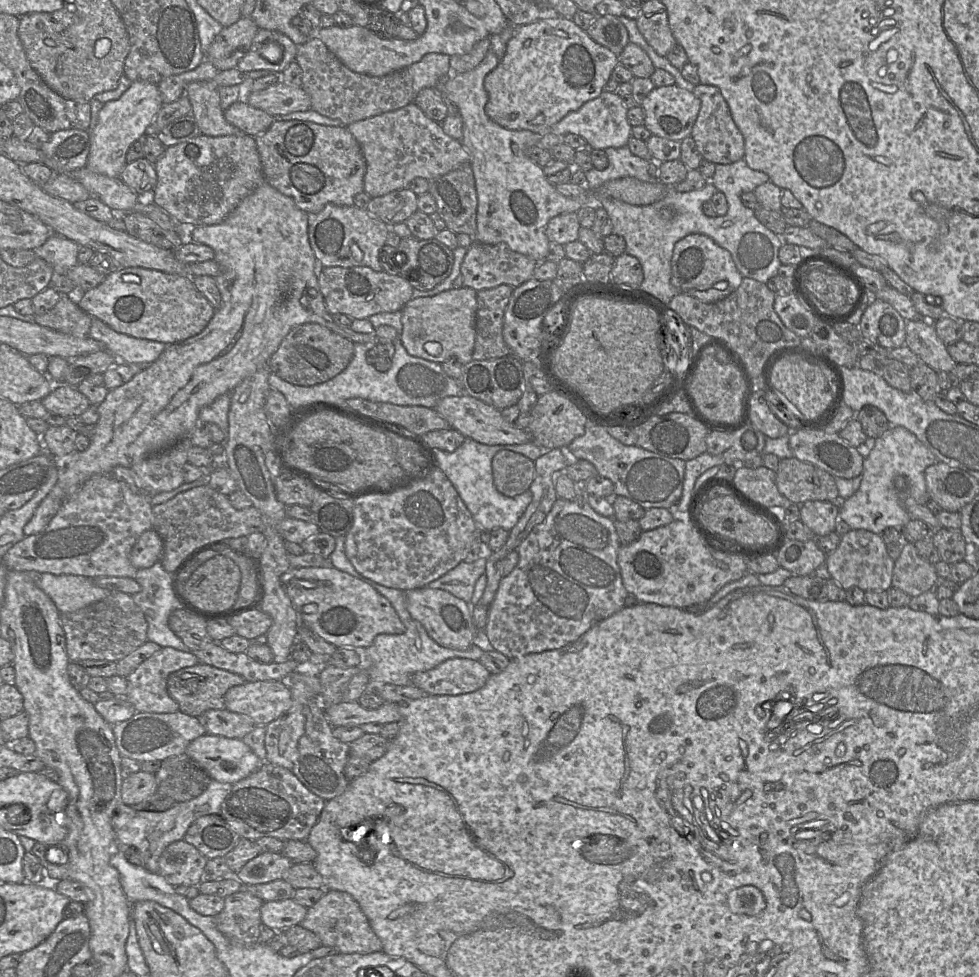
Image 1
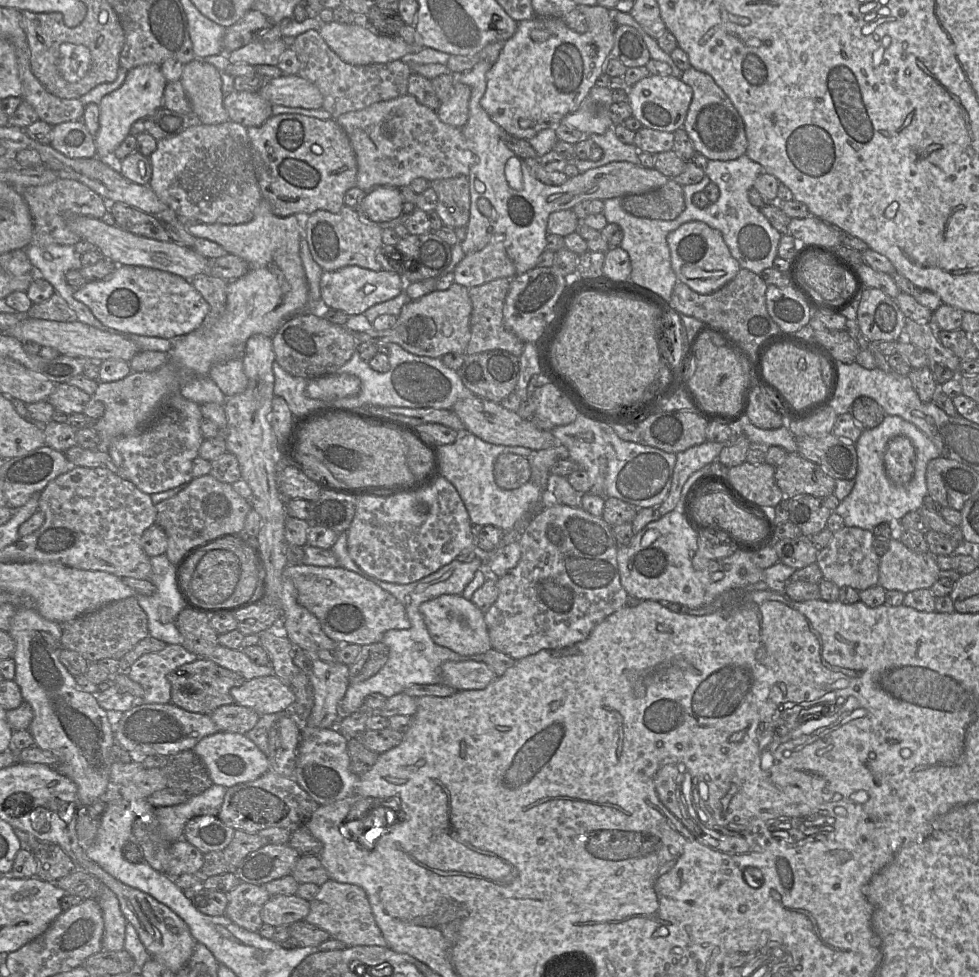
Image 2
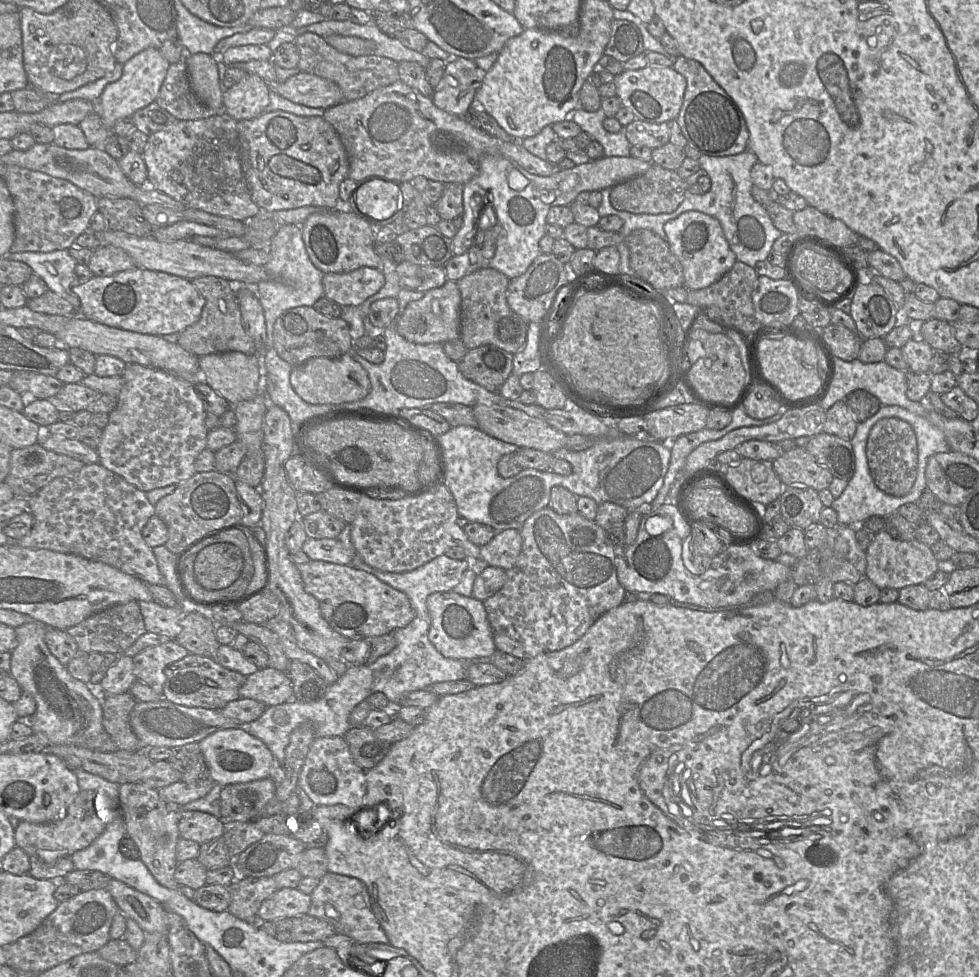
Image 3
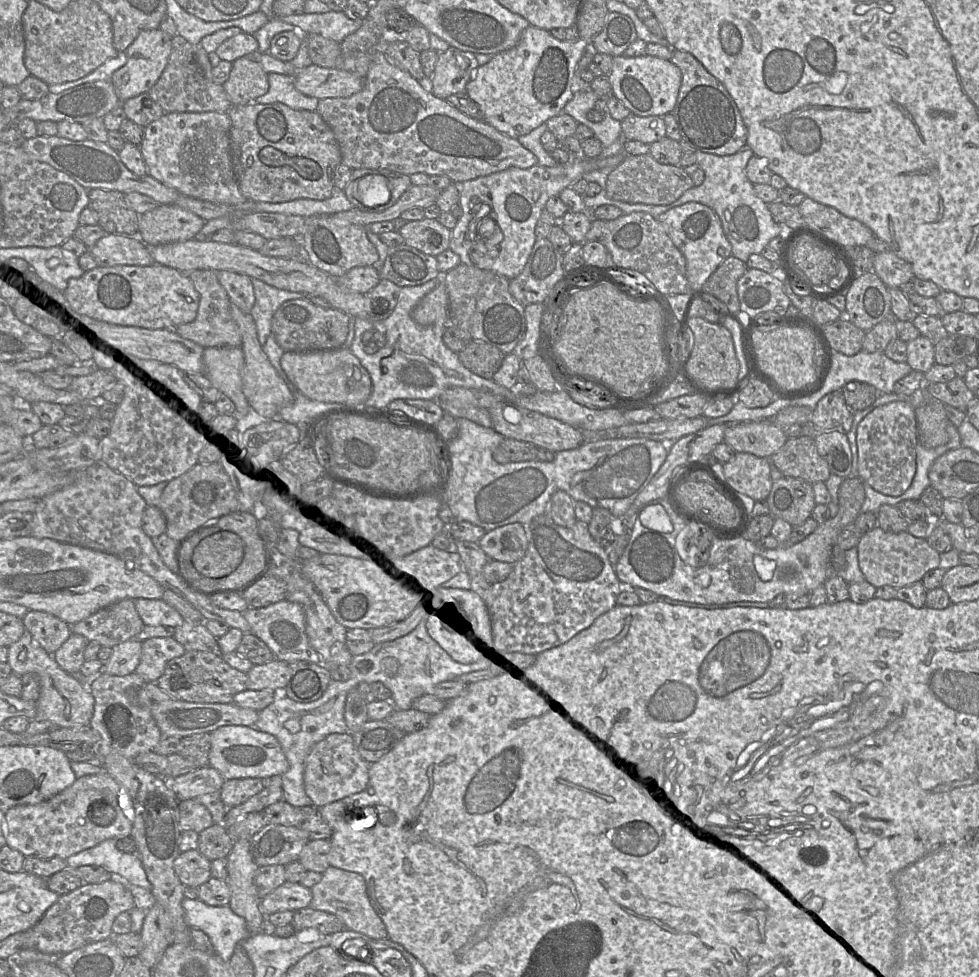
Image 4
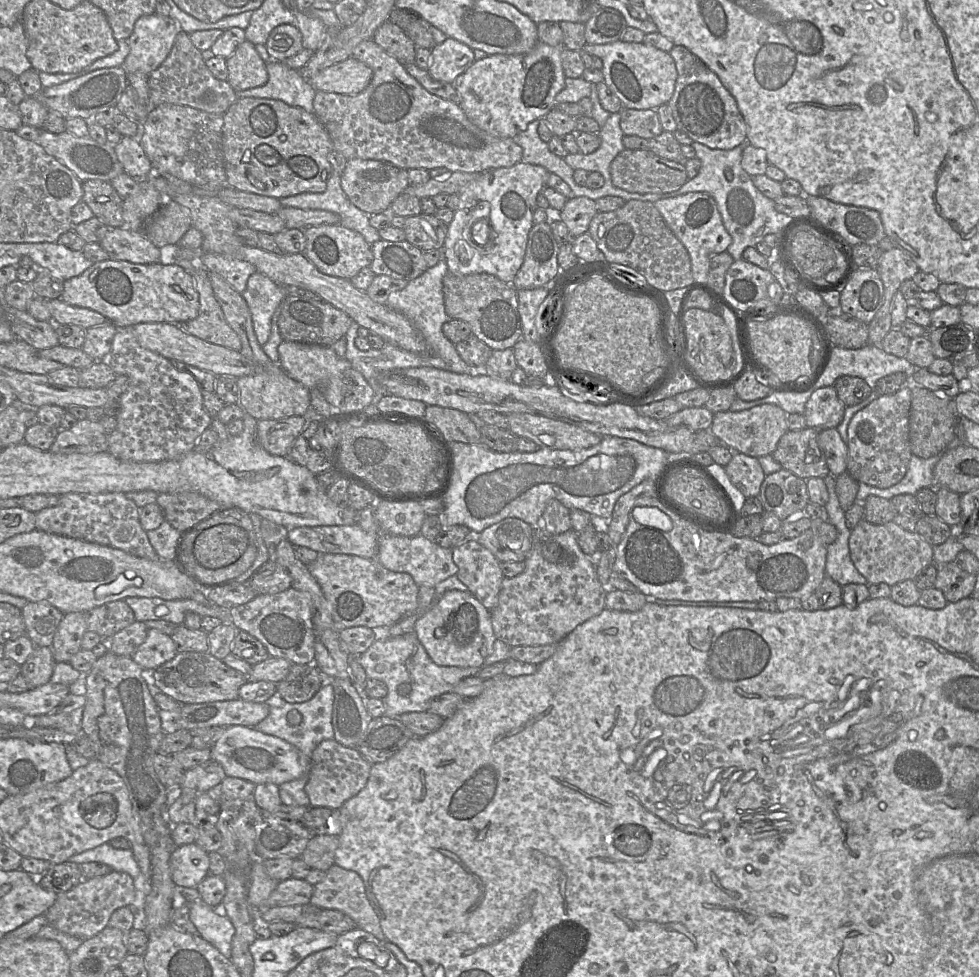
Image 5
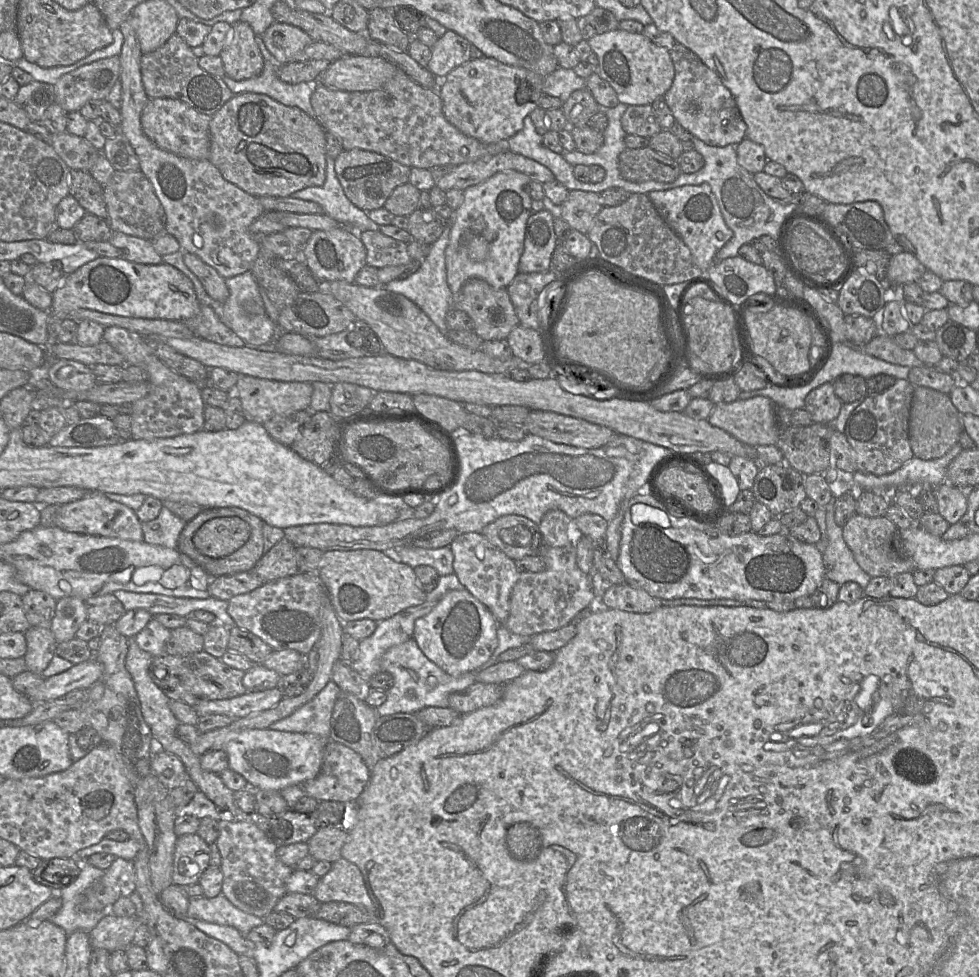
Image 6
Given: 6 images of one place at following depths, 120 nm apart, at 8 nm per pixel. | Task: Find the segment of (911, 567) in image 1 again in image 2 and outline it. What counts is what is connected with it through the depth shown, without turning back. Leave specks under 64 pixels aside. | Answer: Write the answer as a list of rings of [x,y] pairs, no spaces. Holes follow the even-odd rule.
[[[897,537],[889,540],[889,548],[880,557],[878,584],[886,590],[900,590],[905,594],[917,589],[930,588],[940,578],[940,568],[930,551],[917,553],[907,548]]]

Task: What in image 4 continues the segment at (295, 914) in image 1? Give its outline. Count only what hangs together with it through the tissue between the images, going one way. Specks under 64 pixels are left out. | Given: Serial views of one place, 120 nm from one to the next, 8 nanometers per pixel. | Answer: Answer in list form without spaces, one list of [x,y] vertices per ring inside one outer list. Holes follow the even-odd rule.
[[[286,881],[260,901],[260,909],[265,916],[279,911],[299,911],[310,906],[311,889],[302,884]]]

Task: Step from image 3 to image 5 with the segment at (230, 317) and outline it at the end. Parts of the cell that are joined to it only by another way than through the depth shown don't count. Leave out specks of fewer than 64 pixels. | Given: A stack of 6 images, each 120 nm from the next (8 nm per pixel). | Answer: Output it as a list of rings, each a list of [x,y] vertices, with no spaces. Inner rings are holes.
[[[197,262],[191,276],[199,296],[199,314],[191,321],[176,325],[206,342],[240,351],[240,338],[225,319],[211,286],[209,271]]]

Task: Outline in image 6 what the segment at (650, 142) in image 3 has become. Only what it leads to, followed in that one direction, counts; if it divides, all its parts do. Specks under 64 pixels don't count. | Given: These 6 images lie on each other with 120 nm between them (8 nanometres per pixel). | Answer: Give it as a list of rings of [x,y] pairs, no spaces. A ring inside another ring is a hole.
[[[628,105],[621,123],[628,135],[650,138],[662,131],[651,105]]]

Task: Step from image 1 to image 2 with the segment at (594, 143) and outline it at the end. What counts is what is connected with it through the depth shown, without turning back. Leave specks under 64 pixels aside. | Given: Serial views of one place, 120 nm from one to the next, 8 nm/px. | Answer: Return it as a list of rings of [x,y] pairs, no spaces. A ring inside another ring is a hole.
[[[594,86],[578,110],[566,115],[561,124],[574,127],[585,135],[603,134],[615,127],[610,117],[610,106],[613,103],[610,88]]]

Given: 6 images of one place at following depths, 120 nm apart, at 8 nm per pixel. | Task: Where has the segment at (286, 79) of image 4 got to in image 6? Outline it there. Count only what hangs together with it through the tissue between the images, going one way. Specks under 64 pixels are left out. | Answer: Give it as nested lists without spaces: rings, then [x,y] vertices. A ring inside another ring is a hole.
[[[264,61],[263,71],[257,77],[235,81],[225,75],[222,80],[234,95],[245,92],[265,94],[286,106],[298,107],[310,117],[315,118],[315,111],[311,105],[314,83],[284,82],[277,76],[278,65],[282,64],[278,61],[277,63]]]

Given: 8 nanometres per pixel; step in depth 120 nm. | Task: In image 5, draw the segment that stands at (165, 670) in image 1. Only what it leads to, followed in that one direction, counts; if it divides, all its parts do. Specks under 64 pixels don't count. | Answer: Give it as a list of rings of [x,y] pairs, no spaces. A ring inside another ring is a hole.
[[[151,628],[132,658],[145,672],[151,672],[173,659],[177,653],[170,635]]]

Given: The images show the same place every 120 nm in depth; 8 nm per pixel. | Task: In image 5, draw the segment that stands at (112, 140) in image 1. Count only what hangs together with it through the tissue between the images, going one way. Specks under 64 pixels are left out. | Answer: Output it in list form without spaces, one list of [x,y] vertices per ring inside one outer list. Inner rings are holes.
[[[156,13],[140,17],[128,38],[130,53],[123,67],[127,77],[133,73],[147,76],[168,57],[180,28],[170,16]]]

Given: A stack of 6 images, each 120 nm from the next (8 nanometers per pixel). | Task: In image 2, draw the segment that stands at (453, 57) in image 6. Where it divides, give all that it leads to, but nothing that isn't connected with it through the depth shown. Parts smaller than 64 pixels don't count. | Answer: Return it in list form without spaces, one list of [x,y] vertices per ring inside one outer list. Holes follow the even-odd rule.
[[[454,75],[453,95],[448,101],[441,102],[437,115],[445,124],[462,128],[469,118],[470,88]]]

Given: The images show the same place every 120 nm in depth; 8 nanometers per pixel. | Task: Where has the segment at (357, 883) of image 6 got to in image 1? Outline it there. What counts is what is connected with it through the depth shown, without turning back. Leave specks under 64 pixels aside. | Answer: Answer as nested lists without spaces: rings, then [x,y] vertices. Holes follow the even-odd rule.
[[[325,889],[324,895],[312,907],[300,923],[314,932],[323,946],[329,946],[342,954],[368,954],[383,950],[380,938],[373,931],[358,902],[347,892]]]

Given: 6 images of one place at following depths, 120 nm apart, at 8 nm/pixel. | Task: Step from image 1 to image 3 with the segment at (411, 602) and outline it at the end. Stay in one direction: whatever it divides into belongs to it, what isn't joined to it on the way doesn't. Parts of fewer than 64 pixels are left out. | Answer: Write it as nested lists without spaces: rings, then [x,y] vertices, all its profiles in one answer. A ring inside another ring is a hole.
[[[450,591],[430,595],[426,604],[430,615],[429,641],[444,657],[470,660],[495,653],[497,648],[483,601]]]

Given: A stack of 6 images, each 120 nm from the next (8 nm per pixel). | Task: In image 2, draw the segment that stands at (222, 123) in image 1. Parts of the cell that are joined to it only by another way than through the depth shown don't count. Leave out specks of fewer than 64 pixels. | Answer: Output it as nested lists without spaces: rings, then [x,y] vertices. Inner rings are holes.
[[[195,58],[183,66],[181,83],[198,123],[213,125],[229,119],[223,103],[220,71]]]

